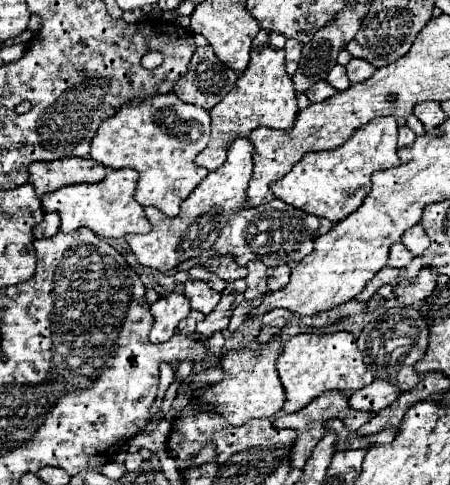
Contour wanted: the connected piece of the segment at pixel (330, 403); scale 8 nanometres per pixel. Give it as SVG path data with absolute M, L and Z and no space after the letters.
M327 391L323 395L319 395L317 399L313 399L313 403L309 403L307 407L303 407L301 411L297 413L289 413L289 415L281 415L281 417L275 417L273 425L275 427L289 427L289 429L297 429L299 431L299 437L295 439L293 443L293 453L291 453L291 463L293 467L303 467L309 459L309 455L313 453L313 447L325 437L325 423L329 419L341 419L349 431L357 431L361 425L365 425L371 417L373 417L373 411L353 411L349 407L349 397L341 391Z

